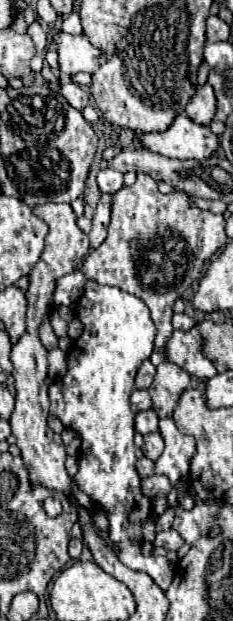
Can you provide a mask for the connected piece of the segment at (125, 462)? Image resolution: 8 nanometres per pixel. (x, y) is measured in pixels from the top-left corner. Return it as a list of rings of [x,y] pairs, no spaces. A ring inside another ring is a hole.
[[[93,280],[87,282],[85,292],[77,306],[77,316],[83,322],[83,334],[75,342],[75,346],[67,354],[69,370],[67,374],[49,386],[49,400],[51,400],[51,414],[55,414],[67,428],[79,432],[81,436],[81,458],[79,458],[79,472],[75,476],[77,486],[103,508],[103,512],[109,518],[109,542],[117,550],[119,560],[131,568],[145,572],[153,578],[153,582],[165,592],[173,580],[173,570],[167,564],[165,556],[145,556],[143,554],[143,524],[147,518],[151,518],[151,500],[141,494],[141,478],[135,470],[135,444],[133,444],[133,412],[129,408],[129,396],[135,390],[133,380],[143,364],[145,358],[153,352],[153,340],[155,340],[155,324],[151,322],[149,308],[143,304],[141,298],[123,292],[113,286],[101,286]]]

